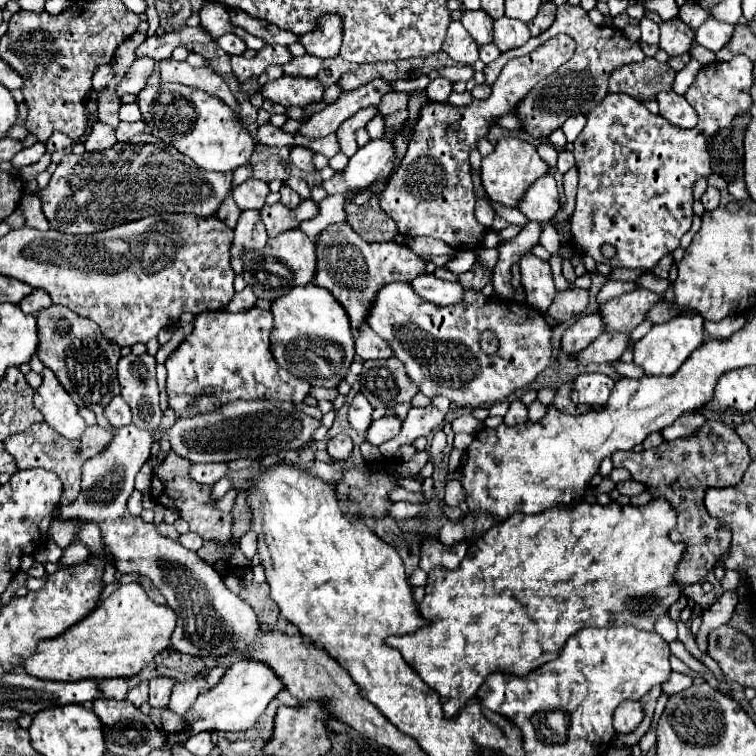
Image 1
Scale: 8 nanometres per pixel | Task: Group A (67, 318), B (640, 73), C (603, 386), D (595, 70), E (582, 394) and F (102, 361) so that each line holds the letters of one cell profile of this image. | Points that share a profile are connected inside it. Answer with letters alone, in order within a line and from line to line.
A F
B
C E
D

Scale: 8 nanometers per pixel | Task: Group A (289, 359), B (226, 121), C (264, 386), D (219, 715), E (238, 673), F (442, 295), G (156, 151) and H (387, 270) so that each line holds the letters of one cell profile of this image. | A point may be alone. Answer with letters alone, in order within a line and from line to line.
A
B
C
D E
F
G
H

